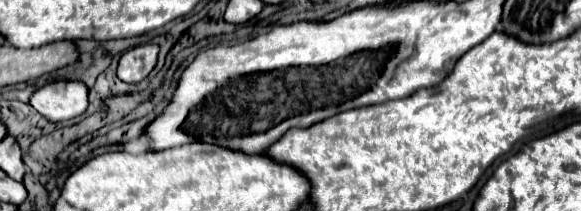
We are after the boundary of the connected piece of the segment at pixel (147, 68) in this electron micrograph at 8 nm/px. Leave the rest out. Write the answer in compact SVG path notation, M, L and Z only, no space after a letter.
M141 44L129 52L125 52L119 60L117 76L127 84L143 82L157 64L159 46L155 44Z

